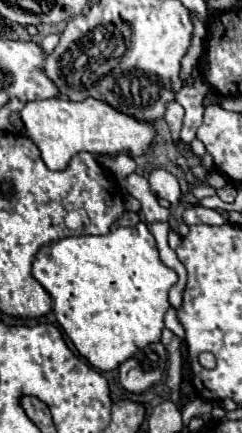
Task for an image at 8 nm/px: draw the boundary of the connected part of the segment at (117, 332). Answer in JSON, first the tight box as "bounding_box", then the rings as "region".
{"bounding_box":[33,222,177,372],"region":[[[145,222],[131,228],[117,228],[105,236],[69,236],[53,246],[43,246],[33,262],[33,276],[51,294],[57,322],[79,354],[101,372],[115,370],[137,350],[161,340],[163,316],[169,310],[167,292],[177,284],[177,274],[161,262],[155,238]]]}

